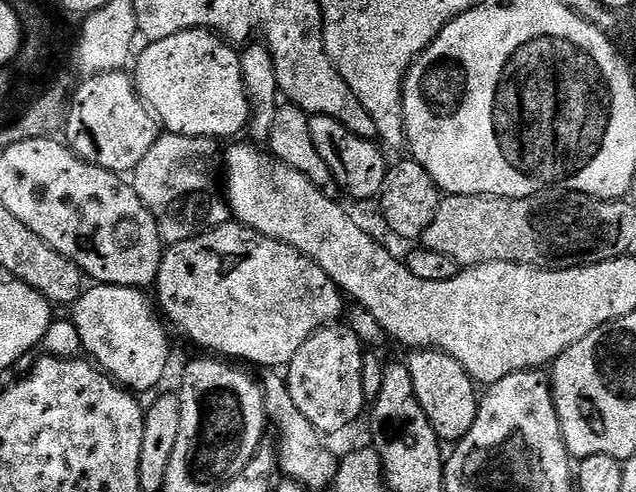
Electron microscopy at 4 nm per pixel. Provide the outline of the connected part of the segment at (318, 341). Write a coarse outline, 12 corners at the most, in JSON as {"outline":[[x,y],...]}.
{"outline":[[345,324],[320,327],[285,367],[296,408],[319,434],[368,406],[364,347]]}

